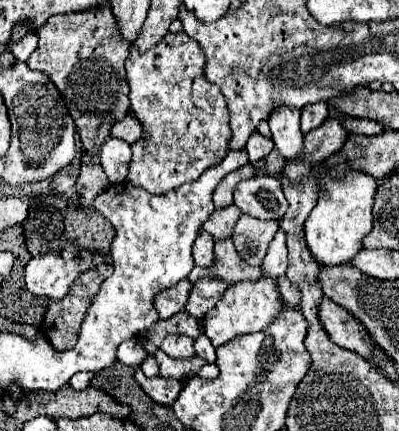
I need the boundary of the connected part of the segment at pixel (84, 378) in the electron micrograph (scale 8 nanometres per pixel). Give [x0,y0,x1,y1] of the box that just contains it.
[68,373,94,389]

